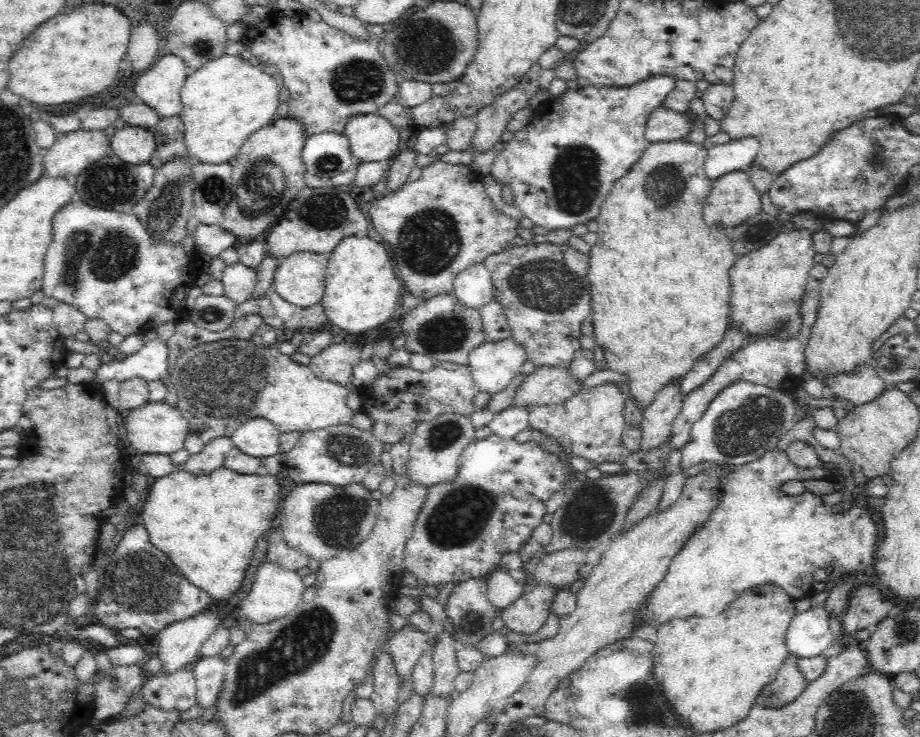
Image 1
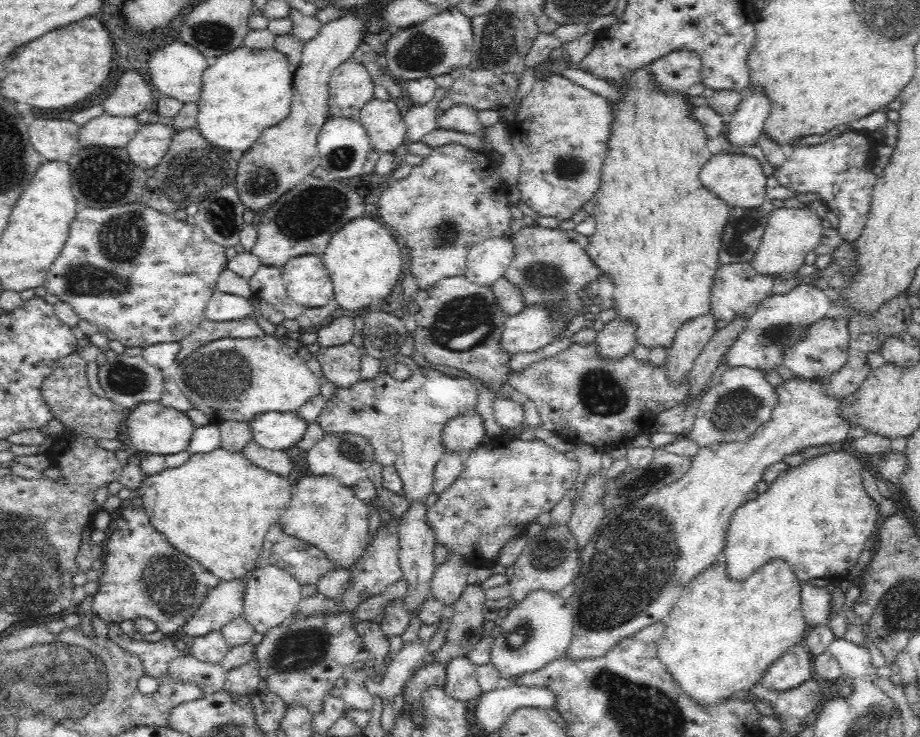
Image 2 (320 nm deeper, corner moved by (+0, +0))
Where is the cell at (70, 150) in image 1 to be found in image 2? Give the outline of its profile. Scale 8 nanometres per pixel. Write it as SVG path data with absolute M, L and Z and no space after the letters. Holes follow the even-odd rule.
M101 114L80 130L79 146L110 146L124 148L144 128L136 116L110 116Z

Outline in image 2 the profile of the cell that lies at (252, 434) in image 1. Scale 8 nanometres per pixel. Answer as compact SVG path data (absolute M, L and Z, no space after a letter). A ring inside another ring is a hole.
M264 412L251 422L253 439L264 448L285 450L296 445L308 428L308 422L294 412Z

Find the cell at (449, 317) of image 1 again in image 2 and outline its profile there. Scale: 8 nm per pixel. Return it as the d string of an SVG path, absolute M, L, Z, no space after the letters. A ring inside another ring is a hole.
M465 275L448 276L448 278L440 279L432 288L419 290L415 301L418 304L418 311L413 315L416 321L415 350L420 351L434 365L452 366L458 370L465 370L482 380L490 390L500 392L501 388L508 383L509 362L512 358L512 354L508 354L499 346L505 322L510 316L498 304L491 287L474 284Z

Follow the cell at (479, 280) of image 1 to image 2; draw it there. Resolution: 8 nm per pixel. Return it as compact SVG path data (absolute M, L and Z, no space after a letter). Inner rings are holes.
M494 236L475 244L468 253L465 276L474 284L492 286L492 283L504 276L508 265L514 258L514 245L508 236Z

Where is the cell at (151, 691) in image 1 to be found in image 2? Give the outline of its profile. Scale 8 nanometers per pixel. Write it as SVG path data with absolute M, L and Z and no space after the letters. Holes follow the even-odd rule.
M188 652L172 660L167 672L176 681L196 683L204 695L223 690L227 674L220 662L200 662Z

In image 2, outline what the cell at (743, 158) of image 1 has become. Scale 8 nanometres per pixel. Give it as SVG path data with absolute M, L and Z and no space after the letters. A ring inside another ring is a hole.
M750 86L742 93L740 105L737 110L734 111L727 121L730 124L728 126L727 140L734 146L756 146L759 142L760 134L763 132L764 124L768 119L770 112L770 101L768 97L758 89Z

